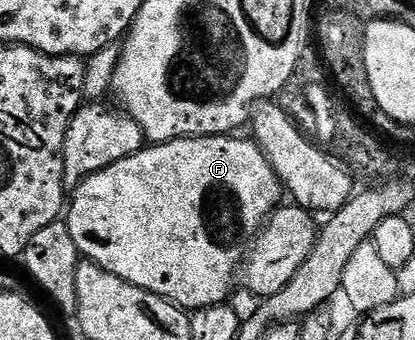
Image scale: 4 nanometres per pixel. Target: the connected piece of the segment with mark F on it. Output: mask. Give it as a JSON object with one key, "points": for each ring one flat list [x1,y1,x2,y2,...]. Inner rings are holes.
{"points":[[236,134,187,136,184,140,171,140,165,144,145,146,133,156,114,162,109,168,104,168,101,172,86,177,71,193,70,203,66,208,66,223,70,230,70,238,74,238,74,246,80,251,81,257,91,260,98,267,106,269,110,274,114,274,142,290,163,296,165,300,171,300,173,304,178,304,185,310,225,303,229,299,228,295,232,292,232,275,235,272,237,275,238,269,243,265,250,241,259,236,268,217,276,211,281,203,280,192,282,196,280,179,264,156,262,149,253,139,239,140,238,137,239,135]]}

